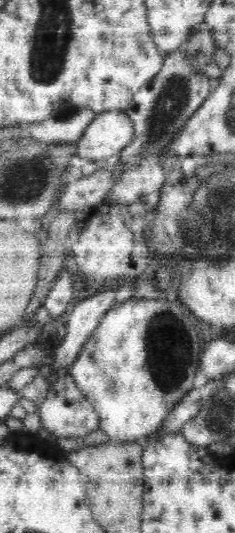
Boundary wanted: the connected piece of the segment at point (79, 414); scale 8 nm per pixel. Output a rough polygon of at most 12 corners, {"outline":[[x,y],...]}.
{"outline":[[70,375],[49,378],[38,409],[56,439],[100,428],[96,410]]}

